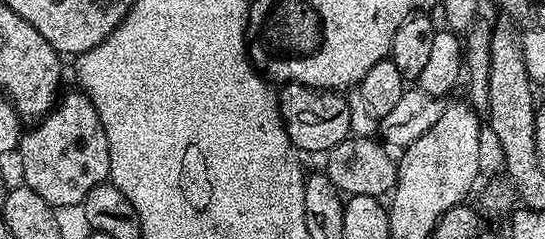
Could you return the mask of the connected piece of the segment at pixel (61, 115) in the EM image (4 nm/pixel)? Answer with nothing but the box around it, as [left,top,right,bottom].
[18,89,110,208]

